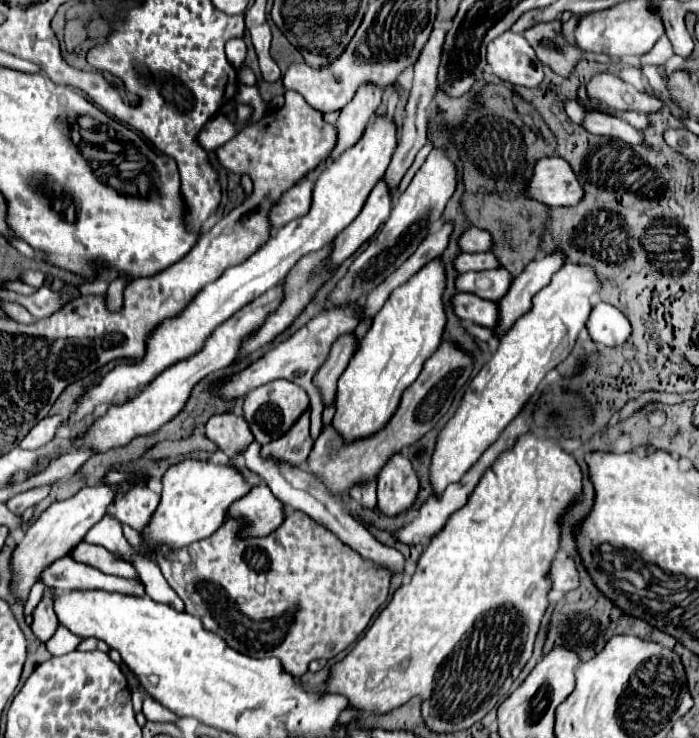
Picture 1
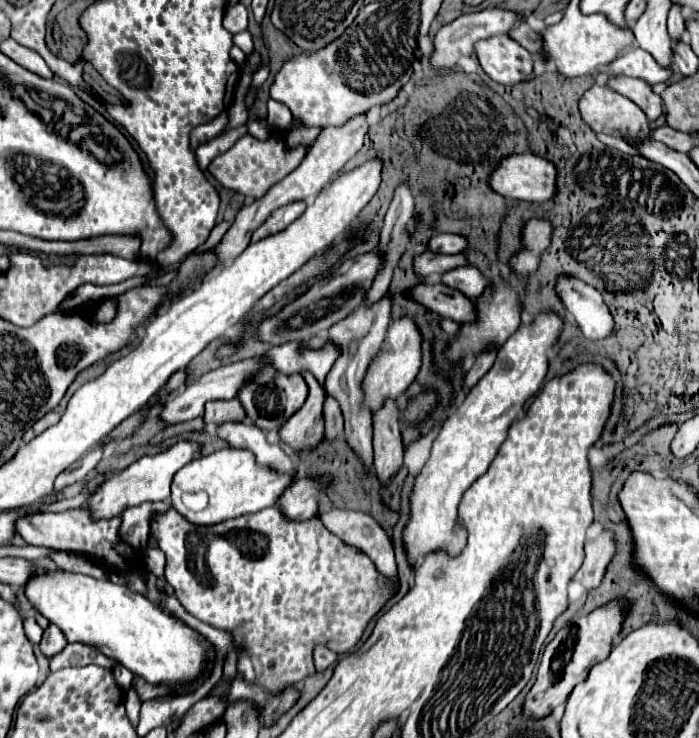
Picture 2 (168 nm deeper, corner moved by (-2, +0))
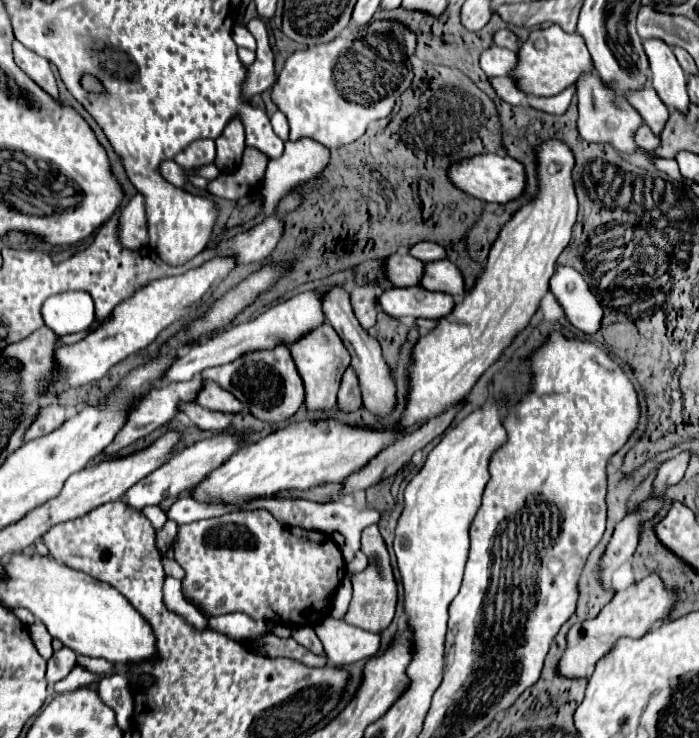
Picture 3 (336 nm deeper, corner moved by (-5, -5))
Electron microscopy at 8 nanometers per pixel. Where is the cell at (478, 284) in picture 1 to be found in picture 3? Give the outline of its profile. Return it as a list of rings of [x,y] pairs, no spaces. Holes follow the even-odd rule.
[[[450,260],[426,264],[424,270],[426,270],[424,280],[420,282],[424,288],[436,290],[436,292],[446,292],[456,298],[462,298],[466,294],[464,292],[464,276],[458,270],[458,266],[452,264]]]

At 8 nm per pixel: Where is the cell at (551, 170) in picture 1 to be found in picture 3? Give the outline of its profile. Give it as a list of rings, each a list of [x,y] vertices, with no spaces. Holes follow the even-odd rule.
[[[482,154],[482,156],[474,156],[472,160],[464,160],[464,164],[456,164],[456,168],[452,170],[452,182],[464,188],[464,192],[468,192],[470,196],[476,196],[484,202],[506,204],[524,194],[526,174],[524,174],[524,164],[520,164],[516,158]]]

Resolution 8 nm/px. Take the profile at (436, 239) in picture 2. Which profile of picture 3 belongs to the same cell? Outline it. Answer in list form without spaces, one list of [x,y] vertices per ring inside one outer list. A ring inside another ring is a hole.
[[[420,242],[420,244],[414,244],[410,248],[410,254],[418,260],[422,260],[424,264],[428,262],[436,262],[436,260],[446,260],[446,248],[442,248],[440,244],[436,242]]]

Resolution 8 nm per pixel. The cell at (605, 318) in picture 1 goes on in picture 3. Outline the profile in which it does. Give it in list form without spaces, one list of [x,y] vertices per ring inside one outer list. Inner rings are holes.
[[[558,266],[556,274],[550,278],[550,292],[564,308],[570,324],[590,336],[600,330],[604,310],[578,270]]]

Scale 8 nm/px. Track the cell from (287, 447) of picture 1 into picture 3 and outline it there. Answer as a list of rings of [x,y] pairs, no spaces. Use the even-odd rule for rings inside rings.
[[[324,324],[324,328],[316,328],[316,332],[310,332],[308,336],[304,336],[304,340],[298,340],[296,344],[292,344],[290,352],[292,352],[294,364],[300,370],[300,376],[304,380],[306,410],[308,412],[320,410],[320,412],[330,414],[330,410],[336,406],[336,392],[340,388],[340,378],[342,378],[344,370],[350,366],[350,356],[348,356],[348,350],[344,348],[340,336],[336,334],[336,330],[330,324]]]

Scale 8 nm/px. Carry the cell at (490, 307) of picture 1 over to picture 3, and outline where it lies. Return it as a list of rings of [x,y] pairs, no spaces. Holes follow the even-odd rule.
[[[424,286],[390,288],[378,296],[380,306],[394,318],[432,318],[440,320],[454,310],[454,298],[444,292],[430,292]]]

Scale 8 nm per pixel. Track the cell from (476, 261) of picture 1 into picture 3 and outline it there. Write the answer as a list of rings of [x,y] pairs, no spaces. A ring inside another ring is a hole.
[[[390,256],[386,260],[388,278],[394,286],[418,286],[424,276],[424,262],[414,256]]]

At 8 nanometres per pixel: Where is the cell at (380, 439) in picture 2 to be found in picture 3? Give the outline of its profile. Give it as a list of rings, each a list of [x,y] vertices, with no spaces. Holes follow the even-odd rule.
[[[332,286],[332,296],[328,296],[328,300],[324,300],[324,316],[326,320],[330,320],[332,328],[338,332],[338,336],[342,338],[346,350],[352,356],[350,368],[356,372],[358,384],[360,384],[360,392],[362,392],[362,402],[364,408],[368,412],[372,412],[378,418],[386,418],[394,412],[396,408],[396,386],[394,380],[390,376],[390,368],[382,356],[382,348],[378,344],[376,338],[372,338],[356,320],[352,306],[350,306],[350,296],[344,290],[344,286]]]

